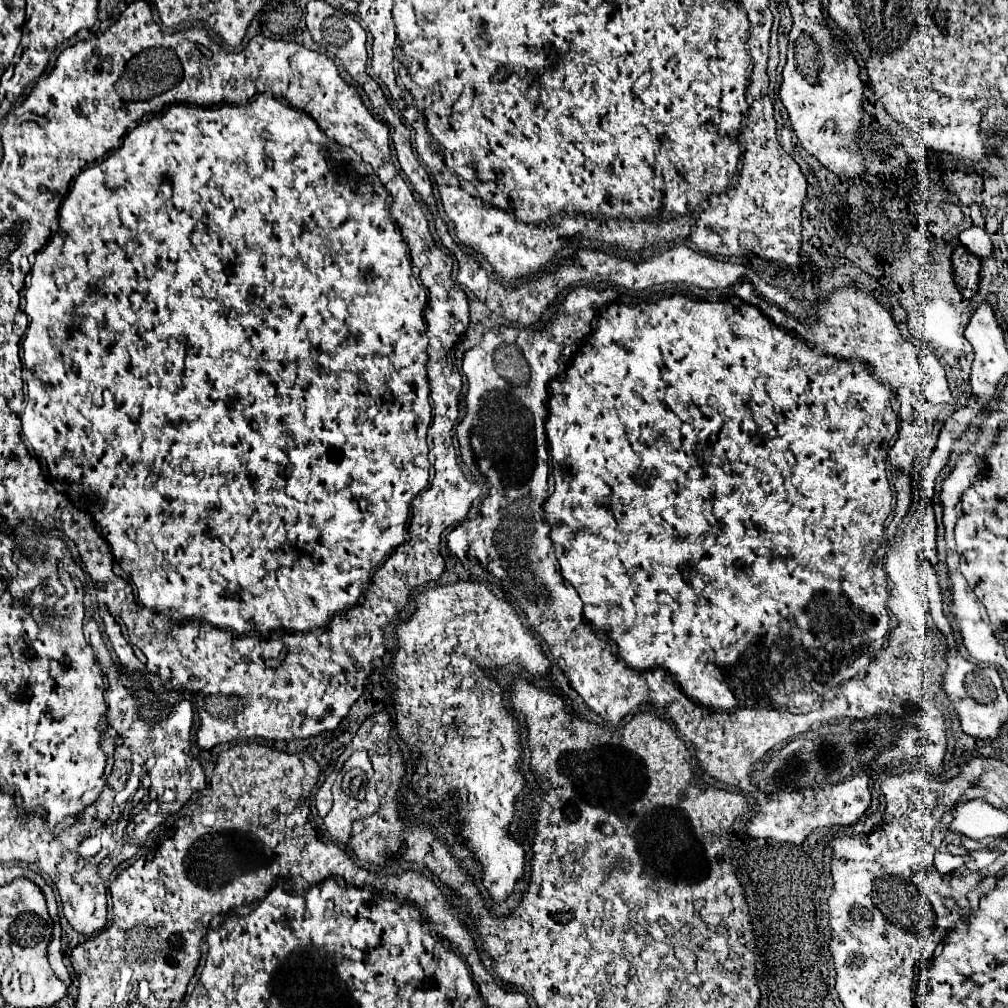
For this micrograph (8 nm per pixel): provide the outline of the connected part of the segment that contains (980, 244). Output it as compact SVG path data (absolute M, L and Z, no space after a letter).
M969 227L959 235L959 241L977 257L989 257L993 255L993 243L985 229L981 227Z

